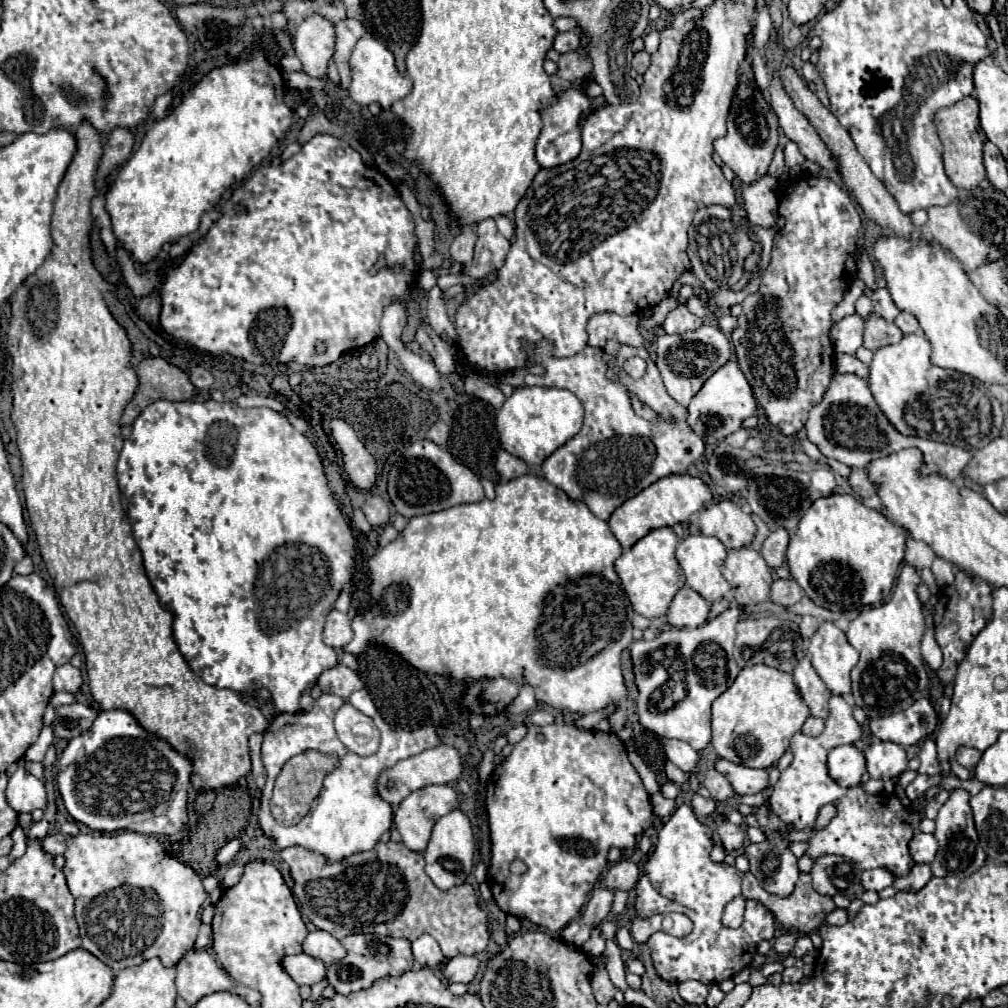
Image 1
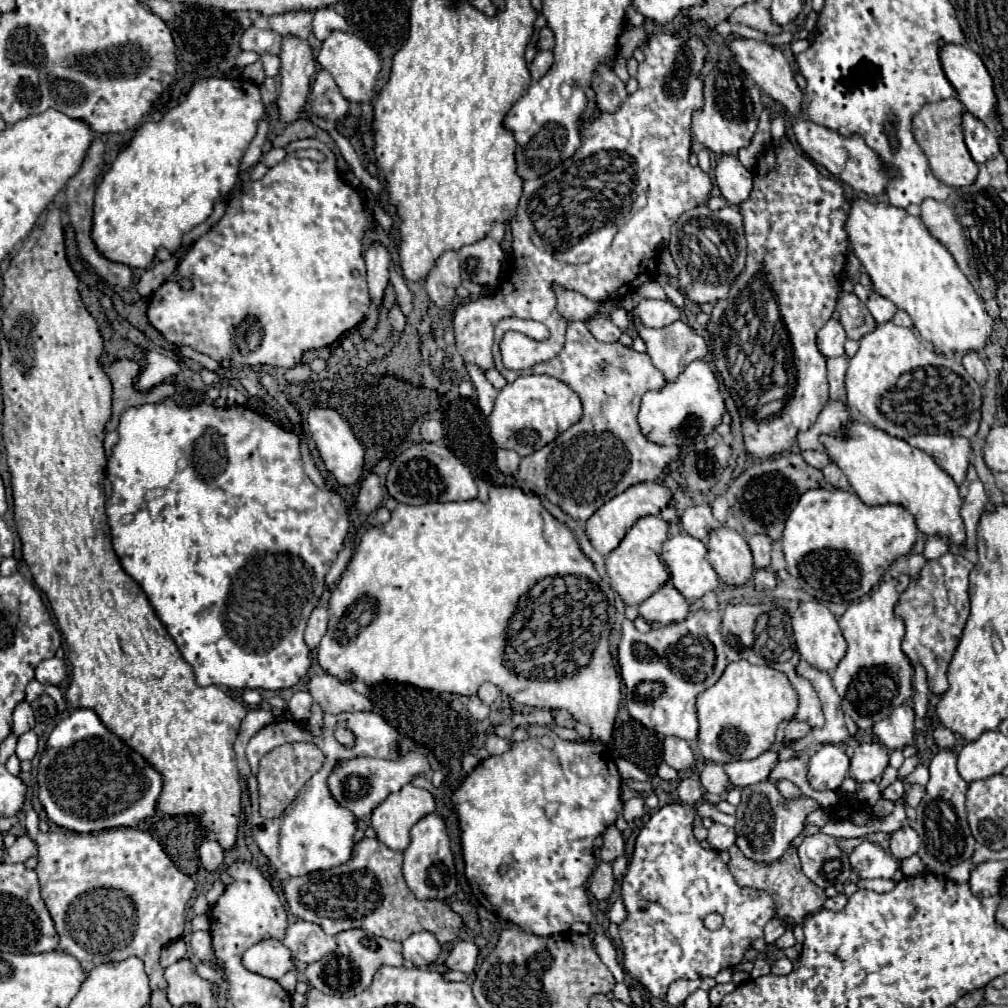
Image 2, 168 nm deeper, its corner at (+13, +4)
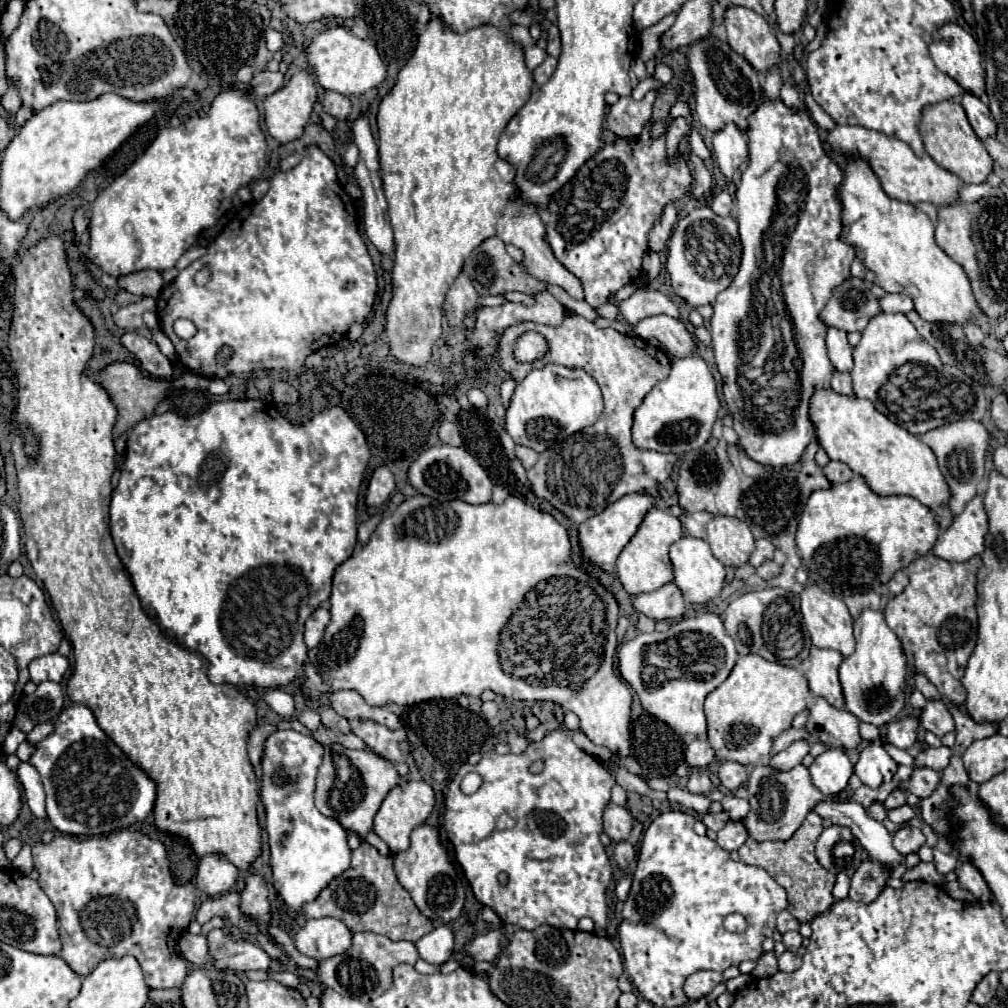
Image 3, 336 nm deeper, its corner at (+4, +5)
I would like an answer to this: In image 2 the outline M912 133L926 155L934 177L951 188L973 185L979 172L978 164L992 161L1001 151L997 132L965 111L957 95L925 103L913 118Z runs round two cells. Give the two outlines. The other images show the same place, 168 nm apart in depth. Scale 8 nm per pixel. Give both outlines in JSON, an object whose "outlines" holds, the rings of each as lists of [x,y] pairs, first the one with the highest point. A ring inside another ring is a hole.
{"outlines":[[[[955,95],[938,102],[925,103],[912,122],[914,139],[926,155],[934,177],[951,188],[973,185],[979,172],[979,165],[972,160],[964,140],[964,111],[963,104]]],[[[964,111],[962,127],[964,140],[974,162],[985,164],[992,161],[1001,151],[996,131],[991,130],[967,111]]]]}

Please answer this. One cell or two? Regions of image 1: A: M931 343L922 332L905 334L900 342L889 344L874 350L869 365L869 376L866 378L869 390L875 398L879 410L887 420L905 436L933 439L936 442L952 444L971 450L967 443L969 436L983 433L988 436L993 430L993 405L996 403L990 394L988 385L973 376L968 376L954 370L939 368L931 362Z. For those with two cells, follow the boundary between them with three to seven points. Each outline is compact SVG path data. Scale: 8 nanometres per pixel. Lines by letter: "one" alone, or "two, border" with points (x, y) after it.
A: one

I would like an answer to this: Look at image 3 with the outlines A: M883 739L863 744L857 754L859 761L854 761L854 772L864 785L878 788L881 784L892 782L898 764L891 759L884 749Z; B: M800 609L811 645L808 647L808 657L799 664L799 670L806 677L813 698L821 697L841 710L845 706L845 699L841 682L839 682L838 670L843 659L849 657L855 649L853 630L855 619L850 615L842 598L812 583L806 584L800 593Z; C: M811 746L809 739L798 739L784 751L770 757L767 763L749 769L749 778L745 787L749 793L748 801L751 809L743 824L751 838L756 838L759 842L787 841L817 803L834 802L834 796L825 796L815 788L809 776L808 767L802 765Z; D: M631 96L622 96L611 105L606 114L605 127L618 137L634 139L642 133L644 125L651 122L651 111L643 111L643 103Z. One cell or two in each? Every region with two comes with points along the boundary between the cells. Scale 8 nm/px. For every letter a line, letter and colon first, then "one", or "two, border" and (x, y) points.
A: one
B: two, border (811, 645), (821, 648), (835, 648), (844, 657)
C: two, border (766, 763), (778, 769), (789, 769), (796, 764), (801, 764)
D: one

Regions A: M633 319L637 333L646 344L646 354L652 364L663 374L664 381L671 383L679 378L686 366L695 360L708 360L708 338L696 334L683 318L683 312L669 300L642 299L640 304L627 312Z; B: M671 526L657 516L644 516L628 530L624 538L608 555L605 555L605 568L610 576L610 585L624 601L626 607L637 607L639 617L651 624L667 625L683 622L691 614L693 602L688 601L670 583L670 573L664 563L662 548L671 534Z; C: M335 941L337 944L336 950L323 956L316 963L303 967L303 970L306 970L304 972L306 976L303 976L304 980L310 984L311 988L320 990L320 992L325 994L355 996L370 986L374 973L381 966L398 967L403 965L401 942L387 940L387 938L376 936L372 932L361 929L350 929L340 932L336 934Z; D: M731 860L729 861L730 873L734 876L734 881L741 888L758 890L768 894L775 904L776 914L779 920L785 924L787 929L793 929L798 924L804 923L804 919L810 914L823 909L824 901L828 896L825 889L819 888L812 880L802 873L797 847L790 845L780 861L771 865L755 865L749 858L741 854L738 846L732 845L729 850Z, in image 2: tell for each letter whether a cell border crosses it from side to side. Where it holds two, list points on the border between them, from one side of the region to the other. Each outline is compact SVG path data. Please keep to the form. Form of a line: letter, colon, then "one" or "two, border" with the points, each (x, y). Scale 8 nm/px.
A: two, border (682, 318), (657, 328), (643, 325), (636, 318), (634, 320)
B: two, border (668, 581), (652, 593), (636, 606)
C: one
D: one

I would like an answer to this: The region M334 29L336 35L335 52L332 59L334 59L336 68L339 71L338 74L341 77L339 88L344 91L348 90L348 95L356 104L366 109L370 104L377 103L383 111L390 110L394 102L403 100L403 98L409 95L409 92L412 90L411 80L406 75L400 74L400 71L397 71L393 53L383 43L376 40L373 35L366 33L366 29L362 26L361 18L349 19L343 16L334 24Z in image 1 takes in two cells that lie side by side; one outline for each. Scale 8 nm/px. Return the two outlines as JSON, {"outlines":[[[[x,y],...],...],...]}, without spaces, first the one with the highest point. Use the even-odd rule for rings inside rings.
{"outlines":[[[[346,16],[339,18],[335,29],[335,52],[332,59],[336,64],[341,77],[340,89],[344,91],[349,89],[351,84],[351,70],[349,67],[349,58],[353,52],[355,44],[359,39],[366,35],[366,29],[362,26],[361,18],[349,19]]],[[[373,35],[362,36],[355,44],[349,58],[351,84],[348,92],[352,100],[366,109],[370,104],[377,103],[382,110],[390,110],[394,102],[403,100],[412,90],[412,82],[406,75],[397,71],[393,53]]]]}

